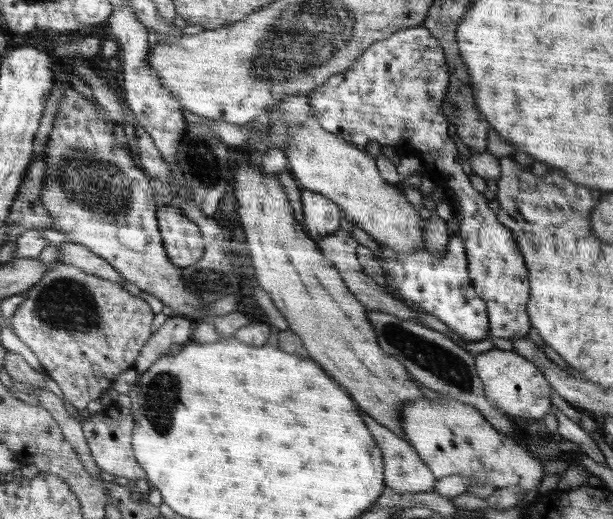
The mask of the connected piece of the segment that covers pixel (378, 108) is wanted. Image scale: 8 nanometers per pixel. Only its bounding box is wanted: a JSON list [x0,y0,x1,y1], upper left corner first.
[308,25,531,340]

